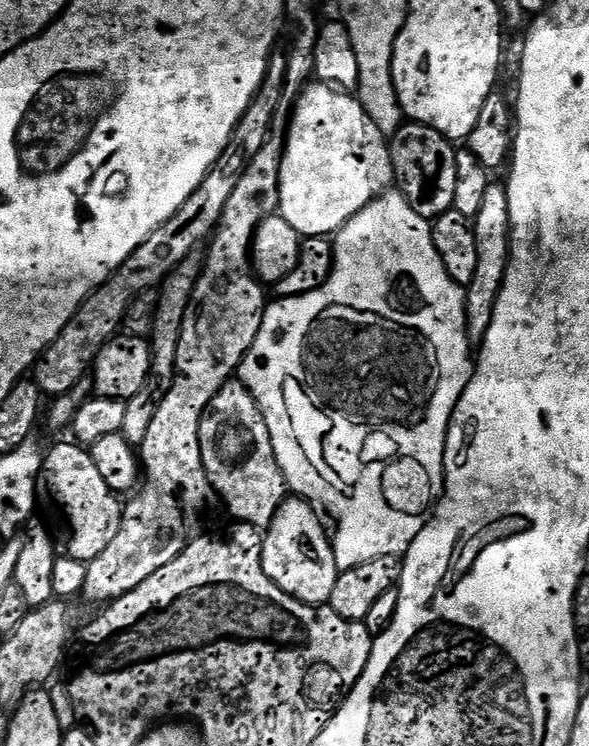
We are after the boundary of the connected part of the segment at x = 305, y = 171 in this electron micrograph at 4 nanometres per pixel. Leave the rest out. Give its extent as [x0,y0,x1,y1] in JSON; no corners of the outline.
[279,82,394,237]

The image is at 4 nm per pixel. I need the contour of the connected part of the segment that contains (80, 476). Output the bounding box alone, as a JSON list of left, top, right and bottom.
[42,443,122,562]

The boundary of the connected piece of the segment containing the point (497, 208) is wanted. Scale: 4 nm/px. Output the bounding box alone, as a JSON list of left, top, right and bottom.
[464,183,512,341]

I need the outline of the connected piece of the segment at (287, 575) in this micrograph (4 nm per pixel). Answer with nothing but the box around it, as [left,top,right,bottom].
[262,498,338,606]

